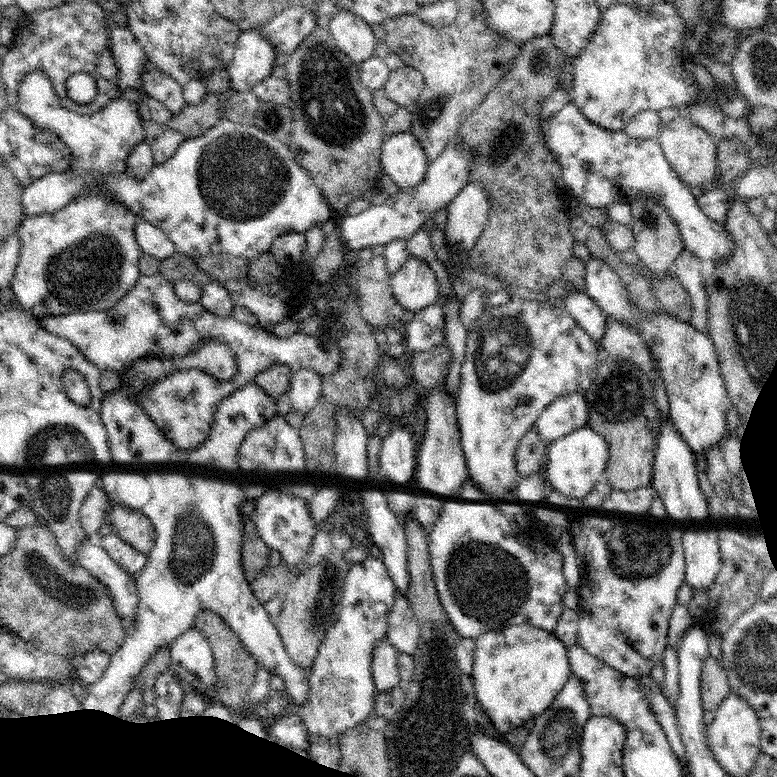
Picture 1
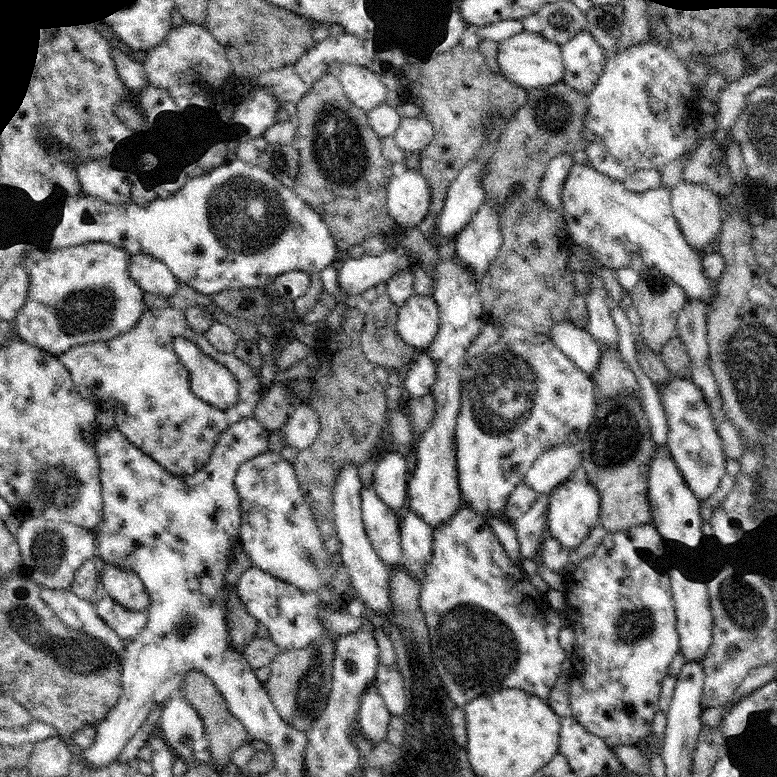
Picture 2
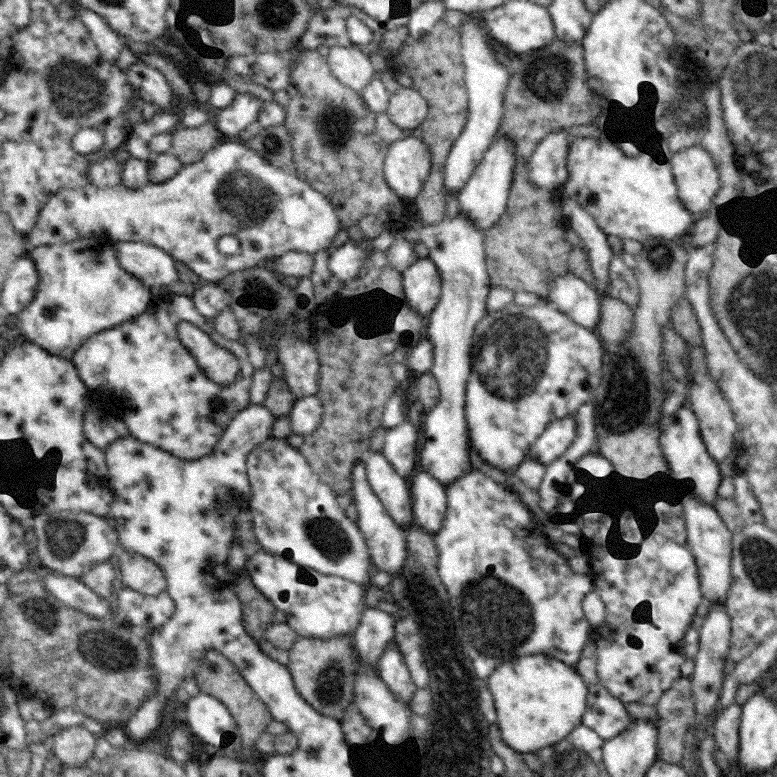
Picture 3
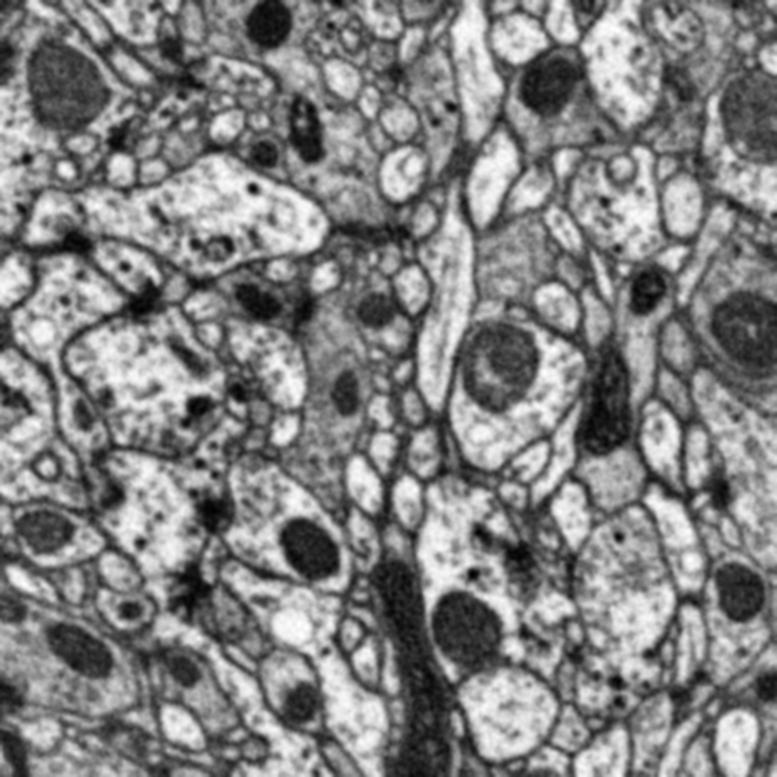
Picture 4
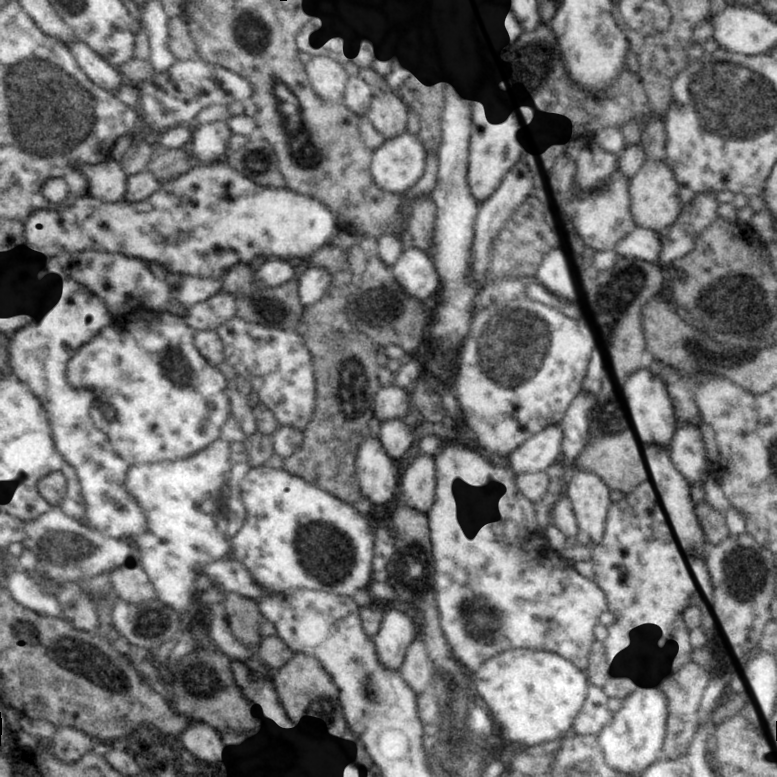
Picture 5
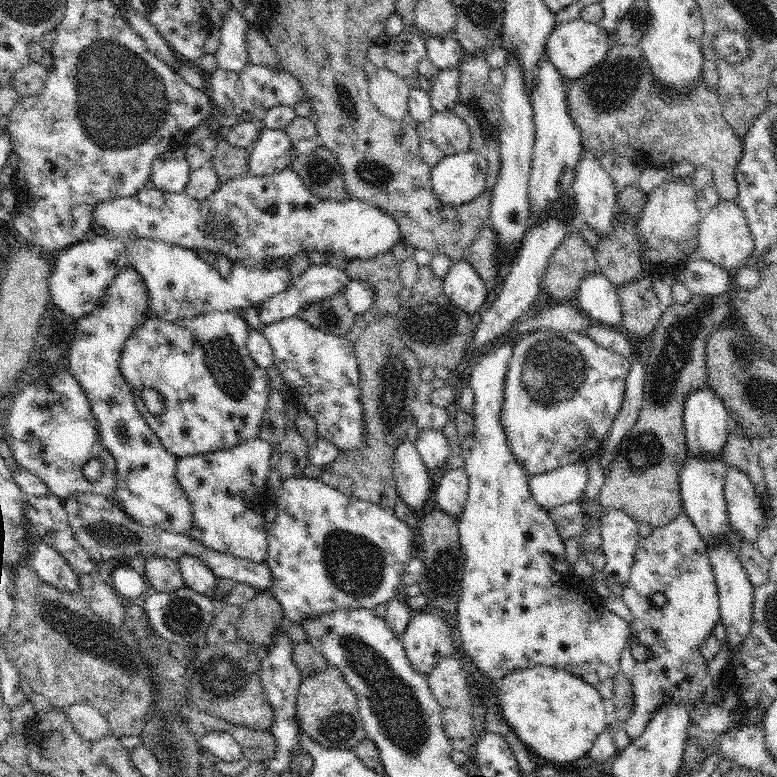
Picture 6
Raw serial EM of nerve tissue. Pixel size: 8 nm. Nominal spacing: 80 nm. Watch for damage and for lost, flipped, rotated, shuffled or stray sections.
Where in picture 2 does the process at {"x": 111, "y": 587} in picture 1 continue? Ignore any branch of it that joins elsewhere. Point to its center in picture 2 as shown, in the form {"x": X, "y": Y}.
{"x": 79, "y": 615}

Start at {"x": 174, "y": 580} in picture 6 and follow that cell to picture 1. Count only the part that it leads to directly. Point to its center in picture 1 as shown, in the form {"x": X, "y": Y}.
{"x": 134, "y": 528}

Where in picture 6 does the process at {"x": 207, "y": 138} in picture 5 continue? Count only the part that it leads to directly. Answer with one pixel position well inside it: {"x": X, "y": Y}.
{"x": 271, "y": 152}

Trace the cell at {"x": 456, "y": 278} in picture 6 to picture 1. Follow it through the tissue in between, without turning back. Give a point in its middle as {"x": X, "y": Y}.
{"x": 415, "y": 286}

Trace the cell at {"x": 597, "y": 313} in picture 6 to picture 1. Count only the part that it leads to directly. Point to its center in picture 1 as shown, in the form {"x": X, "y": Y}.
{"x": 580, "y": 306}

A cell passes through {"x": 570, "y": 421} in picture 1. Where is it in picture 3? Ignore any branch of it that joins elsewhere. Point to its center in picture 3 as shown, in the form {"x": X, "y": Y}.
{"x": 557, "y": 440}

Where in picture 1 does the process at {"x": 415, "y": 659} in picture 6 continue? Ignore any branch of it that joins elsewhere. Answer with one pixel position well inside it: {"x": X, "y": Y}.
{"x": 385, "y": 669}

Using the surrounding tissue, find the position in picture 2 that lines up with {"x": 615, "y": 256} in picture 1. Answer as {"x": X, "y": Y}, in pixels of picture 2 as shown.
{"x": 617, "y": 309}

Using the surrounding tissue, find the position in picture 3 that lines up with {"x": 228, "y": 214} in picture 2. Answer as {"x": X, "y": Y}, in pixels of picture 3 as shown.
{"x": 226, "y": 200}

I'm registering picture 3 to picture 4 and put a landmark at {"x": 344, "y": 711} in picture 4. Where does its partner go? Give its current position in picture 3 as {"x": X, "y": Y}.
{"x": 371, "y": 701}

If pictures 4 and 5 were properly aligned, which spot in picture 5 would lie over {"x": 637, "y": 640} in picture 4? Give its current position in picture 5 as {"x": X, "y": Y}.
{"x": 662, "y": 617}

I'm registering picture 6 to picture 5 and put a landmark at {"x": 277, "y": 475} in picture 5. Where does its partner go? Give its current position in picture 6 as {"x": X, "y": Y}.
{"x": 315, "y": 481}

